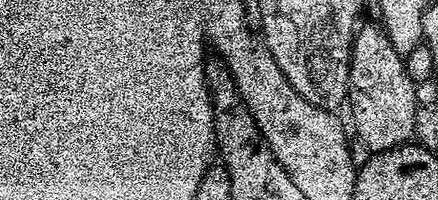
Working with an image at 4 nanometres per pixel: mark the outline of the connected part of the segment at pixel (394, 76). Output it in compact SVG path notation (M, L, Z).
M361 25L356 32L356 39L352 41L352 59L348 67L348 100L347 109L352 109L352 126L356 129L355 137L360 139L362 144L371 152L394 149L396 146L403 146L404 143L413 141L414 112L418 105L416 98L416 86L408 75L408 66L405 55L399 54L390 44L388 34L383 25L376 26Z

